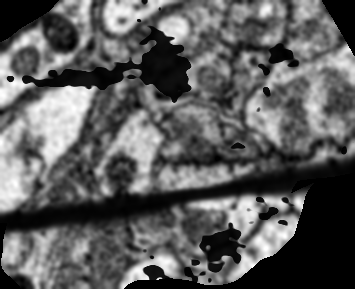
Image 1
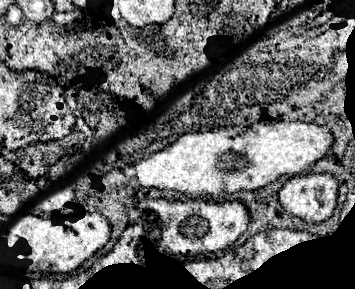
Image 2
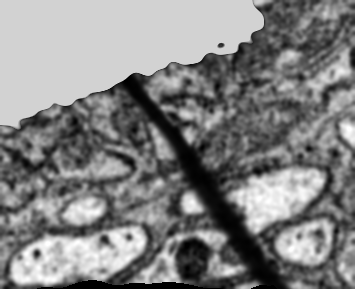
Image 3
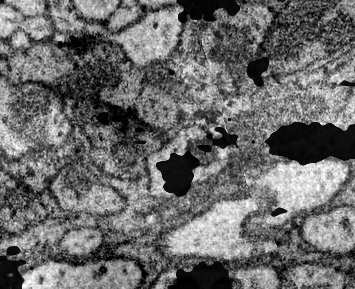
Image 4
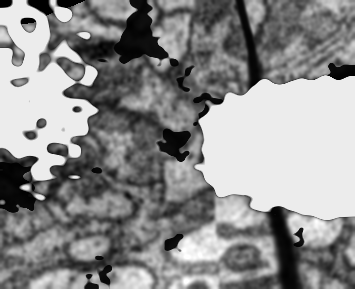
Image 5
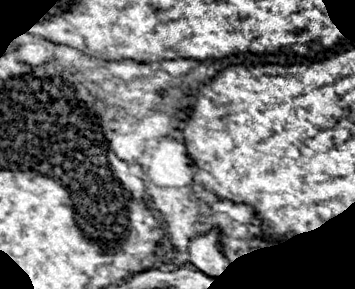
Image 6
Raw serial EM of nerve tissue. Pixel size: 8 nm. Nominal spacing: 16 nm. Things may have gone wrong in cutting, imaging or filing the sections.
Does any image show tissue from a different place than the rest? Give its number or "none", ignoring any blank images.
6

